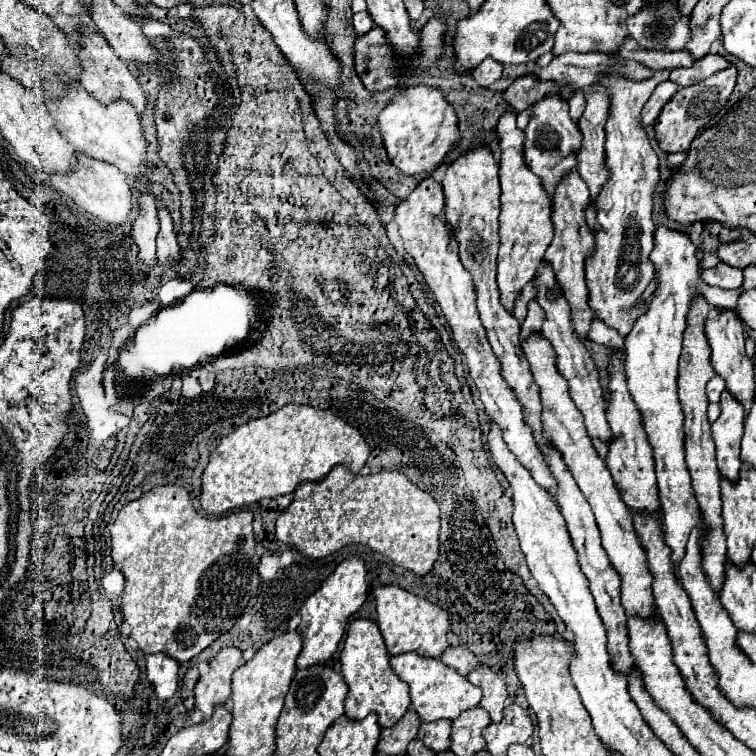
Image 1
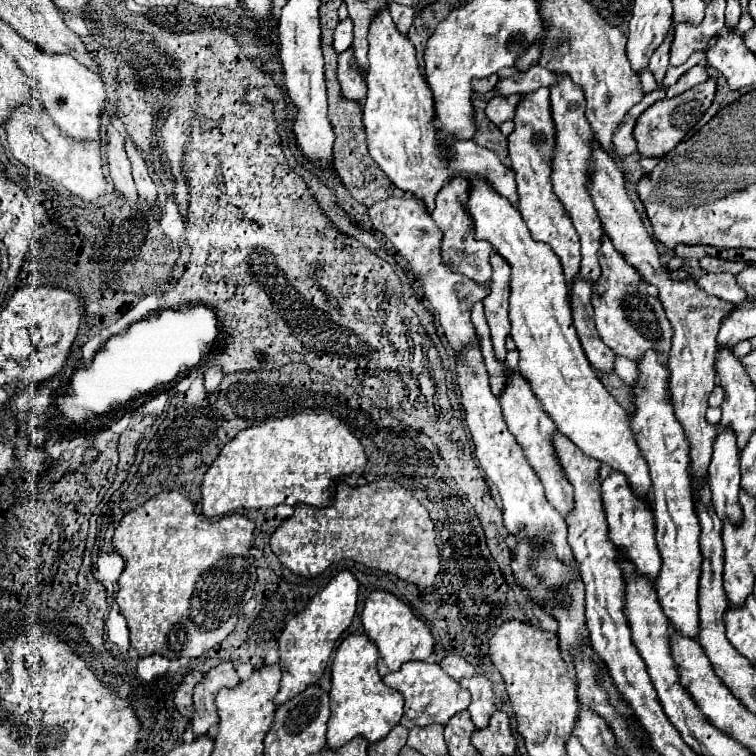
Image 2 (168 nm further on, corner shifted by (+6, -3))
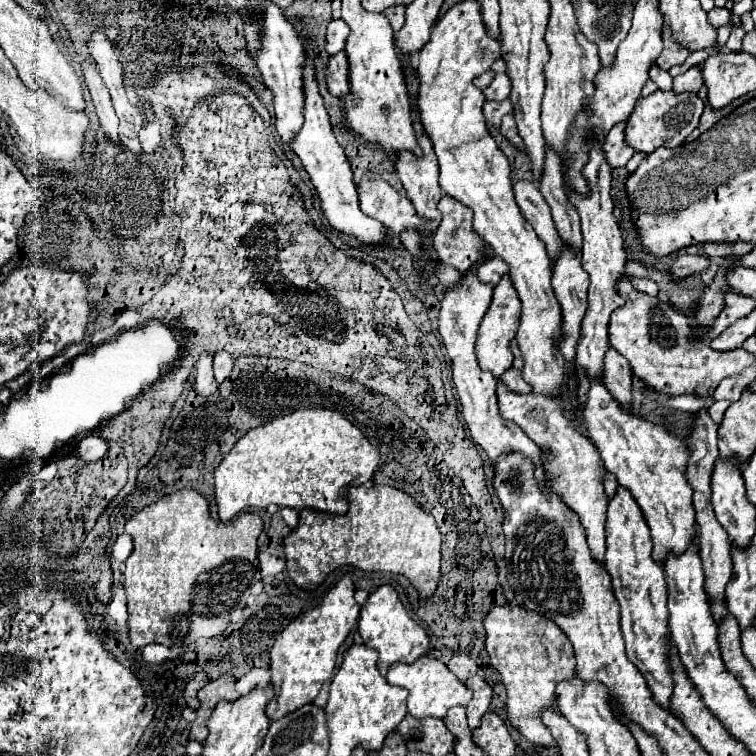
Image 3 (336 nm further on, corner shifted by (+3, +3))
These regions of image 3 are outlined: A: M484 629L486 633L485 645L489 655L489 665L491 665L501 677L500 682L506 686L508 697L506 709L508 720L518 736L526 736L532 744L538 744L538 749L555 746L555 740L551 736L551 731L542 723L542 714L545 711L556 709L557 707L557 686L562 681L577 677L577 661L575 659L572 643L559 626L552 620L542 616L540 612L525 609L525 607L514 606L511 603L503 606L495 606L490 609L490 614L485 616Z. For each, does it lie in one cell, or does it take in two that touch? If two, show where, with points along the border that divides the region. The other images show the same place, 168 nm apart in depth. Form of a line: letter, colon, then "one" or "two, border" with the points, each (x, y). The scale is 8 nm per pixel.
A: one

